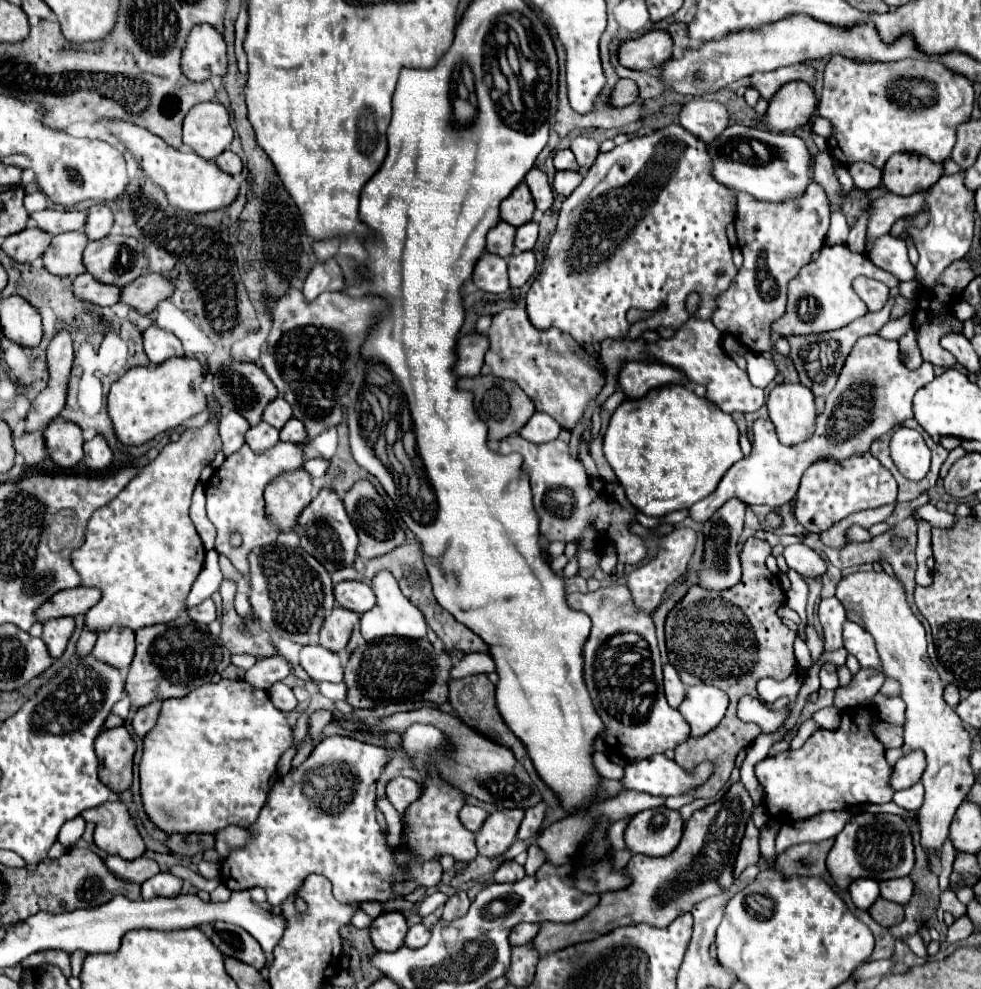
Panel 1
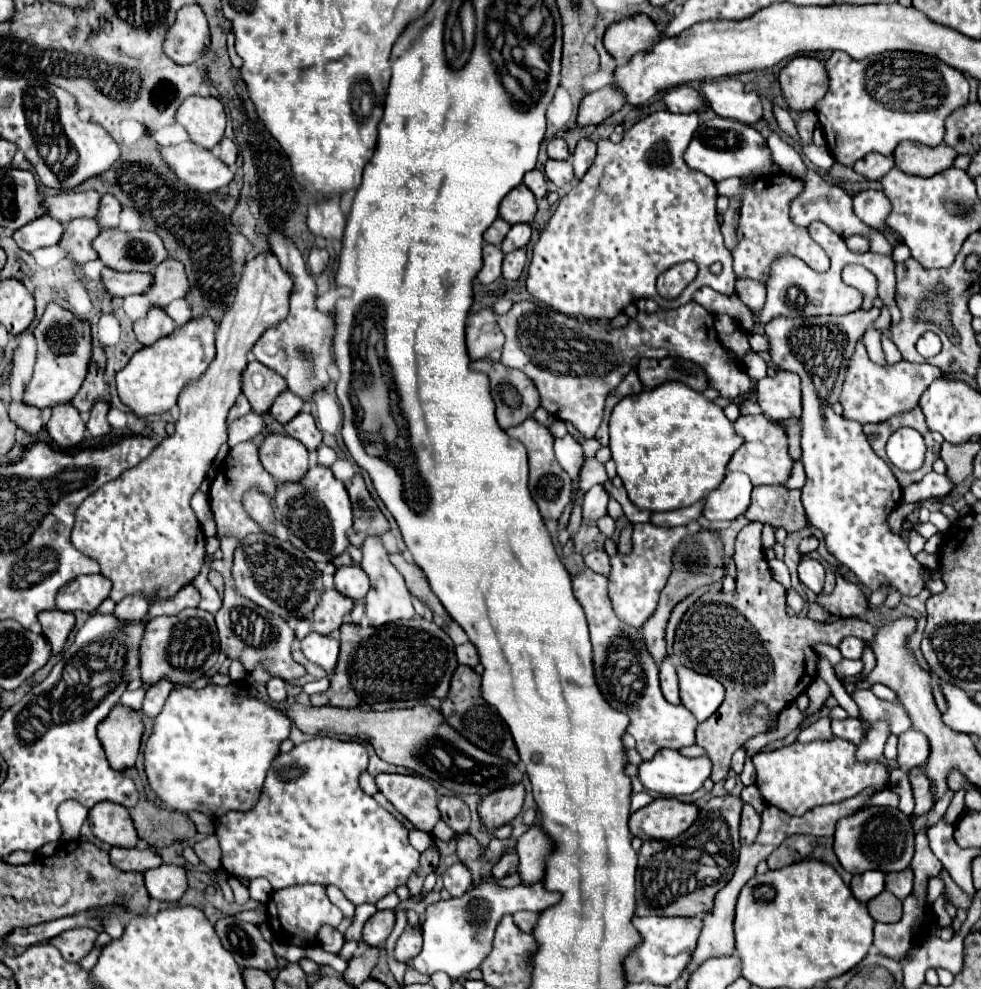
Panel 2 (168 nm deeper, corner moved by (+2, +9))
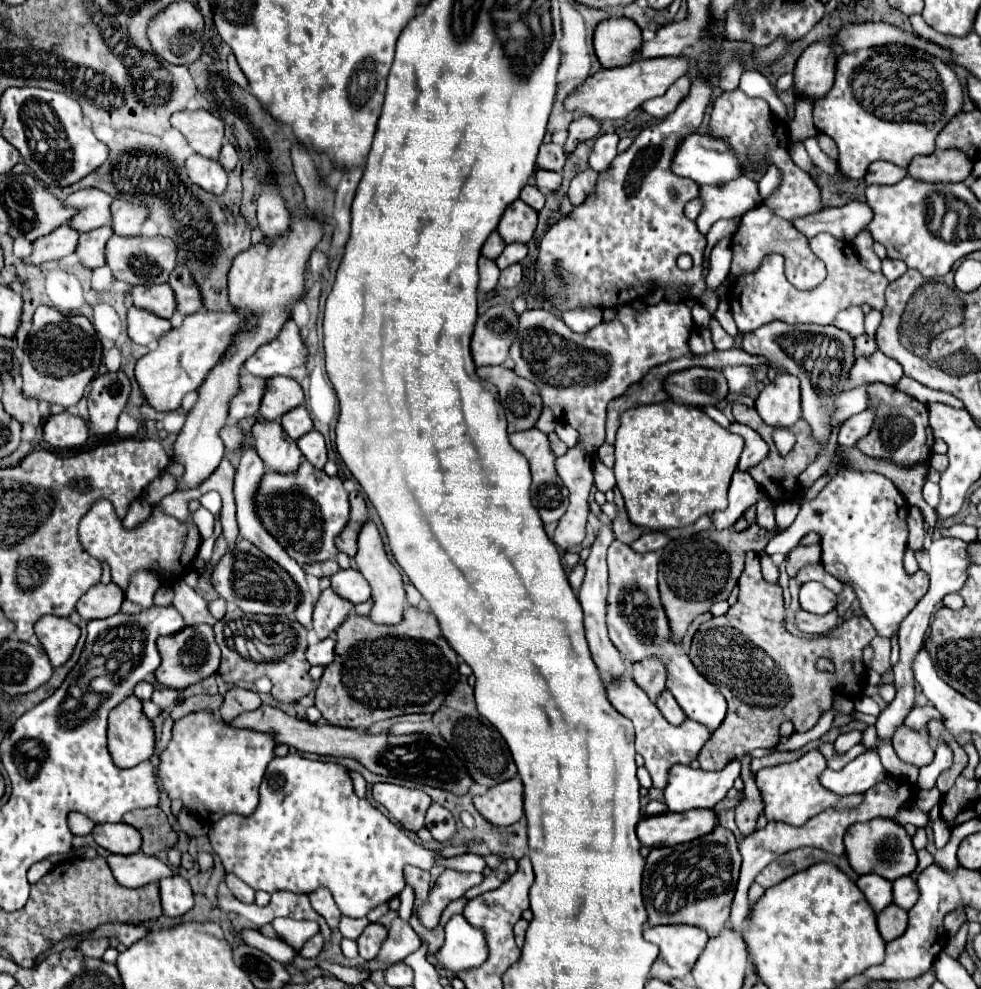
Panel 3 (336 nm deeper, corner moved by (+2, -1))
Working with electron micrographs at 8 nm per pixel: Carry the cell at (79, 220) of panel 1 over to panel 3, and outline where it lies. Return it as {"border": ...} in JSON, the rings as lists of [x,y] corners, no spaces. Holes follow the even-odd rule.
{"border":[[[84,188],[70,194],[66,204],[76,208],[78,214],[68,224],[78,232],[88,232],[112,224],[112,214],[110,214],[112,200],[114,200],[112,196],[104,194],[98,188]]]}

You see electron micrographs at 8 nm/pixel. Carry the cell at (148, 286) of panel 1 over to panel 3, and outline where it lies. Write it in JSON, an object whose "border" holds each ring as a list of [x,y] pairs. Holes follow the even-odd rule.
{"border":[[[176,266],[176,270],[170,274],[168,284],[176,294],[178,312],[194,314],[202,310],[204,302],[200,302],[200,290],[196,290],[196,282],[192,282],[192,274],[188,274],[186,266]]]}

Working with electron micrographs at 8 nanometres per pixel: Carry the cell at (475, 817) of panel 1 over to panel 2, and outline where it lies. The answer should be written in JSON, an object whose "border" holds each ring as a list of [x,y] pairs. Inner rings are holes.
{"border":[[[442,796],[438,802],[438,810],[442,814],[442,820],[456,832],[464,834],[470,826],[470,810],[468,804],[458,796]]]}

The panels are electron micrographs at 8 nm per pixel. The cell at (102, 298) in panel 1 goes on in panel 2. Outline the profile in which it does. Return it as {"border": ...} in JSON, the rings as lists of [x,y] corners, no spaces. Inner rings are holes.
{"border":[[[110,268],[102,270],[102,284],[112,296],[128,296],[128,294],[144,294],[152,284],[152,274],[124,274]]]}

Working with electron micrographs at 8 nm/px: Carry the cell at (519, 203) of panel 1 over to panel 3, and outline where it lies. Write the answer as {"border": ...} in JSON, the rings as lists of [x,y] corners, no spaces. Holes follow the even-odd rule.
{"border":[[[516,200],[502,214],[496,230],[500,232],[506,244],[512,244],[512,242],[528,244],[536,230],[536,218],[538,218],[536,210],[532,210],[526,202]]]}

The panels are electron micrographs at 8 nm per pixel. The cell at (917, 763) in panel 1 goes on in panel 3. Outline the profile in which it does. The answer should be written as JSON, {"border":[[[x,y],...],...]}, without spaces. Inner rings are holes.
{"border":[[[900,726],[892,736],[894,750],[902,762],[914,764],[918,768],[926,766],[934,758],[934,750],[930,748],[930,738],[924,730],[912,730],[908,726]]]}

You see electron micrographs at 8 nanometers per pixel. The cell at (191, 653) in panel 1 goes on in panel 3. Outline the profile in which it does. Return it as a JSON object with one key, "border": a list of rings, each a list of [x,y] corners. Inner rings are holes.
{"border":[[[198,624],[198,626],[188,626],[180,630],[178,634],[164,636],[158,642],[158,650],[162,656],[162,664],[156,670],[156,678],[160,684],[176,690],[184,690],[196,682],[202,682],[204,678],[216,674],[218,664],[220,664],[220,648],[214,642],[214,630],[208,624]]]}

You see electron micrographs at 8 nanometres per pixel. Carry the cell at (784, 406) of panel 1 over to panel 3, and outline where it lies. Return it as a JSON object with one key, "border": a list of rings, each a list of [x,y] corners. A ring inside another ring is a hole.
{"border":[[[780,372],[758,396],[756,410],[762,420],[776,428],[790,428],[802,418],[800,382],[788,372]]]}

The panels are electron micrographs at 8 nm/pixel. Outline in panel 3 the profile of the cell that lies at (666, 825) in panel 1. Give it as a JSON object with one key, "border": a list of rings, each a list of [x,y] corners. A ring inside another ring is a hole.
{"border":[[[690,810],[690,812],[666,812],[658,816],[644,816],[638,826],[638,840],[642,846],[676,846],[710,834],[718,826],[714,810]]]}

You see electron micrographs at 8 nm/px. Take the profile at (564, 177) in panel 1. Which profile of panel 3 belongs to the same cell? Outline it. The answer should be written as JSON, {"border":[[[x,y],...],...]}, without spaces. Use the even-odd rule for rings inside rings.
{"border":[[[536,170],[534,174],[536,178],[536,186],[542,194],[550,194],[554,190],[560,188],[562,184],[562,174],[560,172],[550,172],[550,170]]]}

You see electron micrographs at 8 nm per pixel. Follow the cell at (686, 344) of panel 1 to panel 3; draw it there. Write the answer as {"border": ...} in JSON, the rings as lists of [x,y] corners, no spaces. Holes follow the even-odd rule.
{"border":[[[668,298],[660,300],[654,306],[646,306],[644,310],[634,310],[630,304],[618,306],[614,320],[598,324],[586,334],[572,332],[558,314],[548,312],[548,310],[526,310],[520,316],[518,334],[510,348],[510,358],[516,362],[514,372],[518,376],[534,382],[540,388],[544,406],[550,406],[556,418],[560,418],[562,422],[570,424],[572,428],[576,428],[580,432],[580,442],[556,460],[558,476],[564,480],[564,484],[570,490],[570,506],[568,506],[566,514],[560,518],[558,528],[554,532],[554,544],[560,546],[562,550],[572,550],[584,540],[586,518],[590,512],[588,494],[594,486],[592,468],[590,468],[592,454],[594,454],[594,450],[598,450],[604,444],[604,438],[606,438],[604,424],[606,424],[608,402],[618,398],[620,394],[624,394],[630,384],[640,382],[640,378],[644,378],[644,374],[650,368],[664,364],[668,360],[680,358],[680,356],[692,356],[692,352],[688,350],[688,336],[690,336],[692,324],[694,324],[694,320],[692,320],[692,314],[690,314],[690,308],[686,306],[686,302],[672,302]]]}

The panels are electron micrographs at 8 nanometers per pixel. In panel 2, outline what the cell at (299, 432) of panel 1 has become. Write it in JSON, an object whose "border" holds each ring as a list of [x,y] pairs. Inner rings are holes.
{"border":[[[300,412],[300,416],[294,416],[286,426],[284,426],[286,434],[296,438],[298,442],[302,442],[310,452],[314,452],[320,442],[322,442],[322,434],[314,424],[314,418],[310,412]]]}

